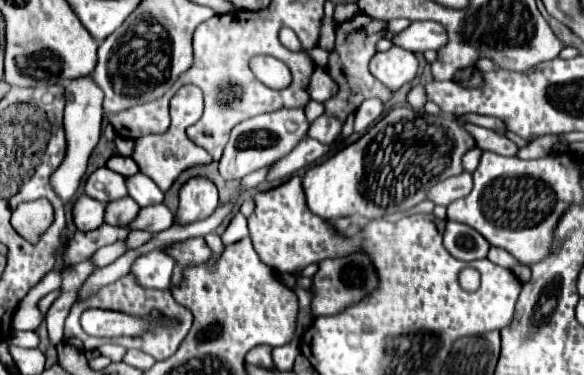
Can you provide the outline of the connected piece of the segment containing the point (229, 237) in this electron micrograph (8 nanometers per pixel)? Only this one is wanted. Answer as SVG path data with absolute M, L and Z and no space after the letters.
M236 213L234 219L230 221L230 225L226 227L226 231L222 233L222 243L224 245L230 245L230 243L236 243L240 239L248 237L248 227L246 227L246 217L242 213Z

